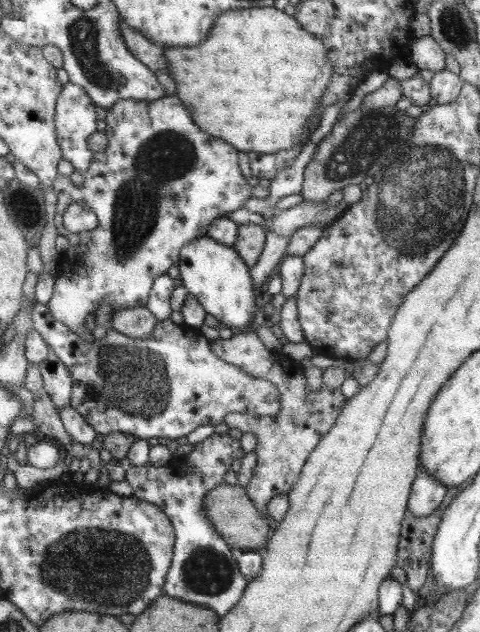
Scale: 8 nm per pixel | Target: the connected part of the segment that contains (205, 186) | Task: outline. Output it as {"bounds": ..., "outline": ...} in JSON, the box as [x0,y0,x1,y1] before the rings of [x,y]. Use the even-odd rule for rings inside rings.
{"bounds":[46,95,252,343],"outline":[[[166,95],[162,99],[157,100],[119,99],[117,103],[106,109],[102,129],[107,138],[105,150],[103,150],[103,152],[95,152],[94,158],[89,163],[87,170],[81,173],[83,183],[81,186],[77,187],[79,194],[69,194],[69,186],[67,186],[67,190],[63,192],[62,175],[59,175],[52,184],[52,191],[55,193],[55,198],[57,198],[57,206],[67,206],[67,204],[71,203],[83,203],[94,212],[97,219],[97,226],[87,232],[73,234],[65,230],[63,226],[57,228],[57,234],[67,239],[68,248],[60,253],[60,261],[55,270],[55,283],[52,288],[52,297],[46,304],[55,320],[62,322],[68,329],[71,329],[71,332],[75,333],[86,343],[92,342],[94,339],[92,333],[83,325],[85,318],[87,318],[89,314],[97,310],[99,306],[110,305],[111,315],[127,308],[145,307],[155,278],[165,275],[167,268],[177,266],[181,248],[189,243],[190,240],[206,236],[210,224],[215,219],[223,216],[223,214],[227,214],[227,212],[233,212],[233,210],[237,210],[237,208],[242,208],[246,200],[252,196],[252,187],[247,183],[247,179],[241,175],[241,171],[239,170],[239,164],[237,163],[238,151],[236,148],[233,148],[233,146],[218,137],[212,137],[209,133],[203,132],[202,129],[187,116],[185,108],[181,106],[181,102],[175,98],[175,95]]]}

